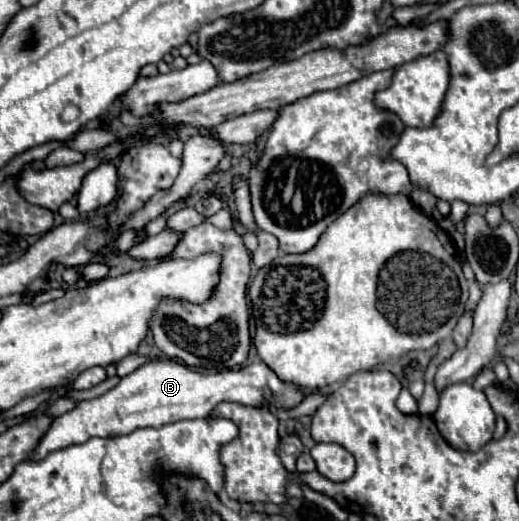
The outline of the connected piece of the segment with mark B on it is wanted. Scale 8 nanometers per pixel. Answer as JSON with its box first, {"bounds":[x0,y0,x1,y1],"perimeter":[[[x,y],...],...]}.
{"bounds":[29,361,303,461],"perimeter":[[[151,361],[147,365],[141,365],[131,375],[123,377],[117,387],[107,391],[105,395],[93,399],[93,401],[81,401],[77,407],[61,417],[57,417],[51,425],[51,429],[43,435],[41,443],[33,451],[29,461],[39,461],[51,451],[65,449],[69,445],[85,443],[91,437],[113,437],[113,435],[125,435],[133,429],[141,427],[157,427],[181,419],[193,419],[193,417],[207,417],[217,403],[221,401],[235,401],[241,405],[261,407],[265,399],[275,397],[271,401],[275,407],[291,409],[297,407],[303,401],[303,393],[291,385],[279,381],[279,377],[263,363],[255,361],[247,367],[241,367],[237,371],[225,369],[217,373],[197,373],[185,367],[177,361]]]}

